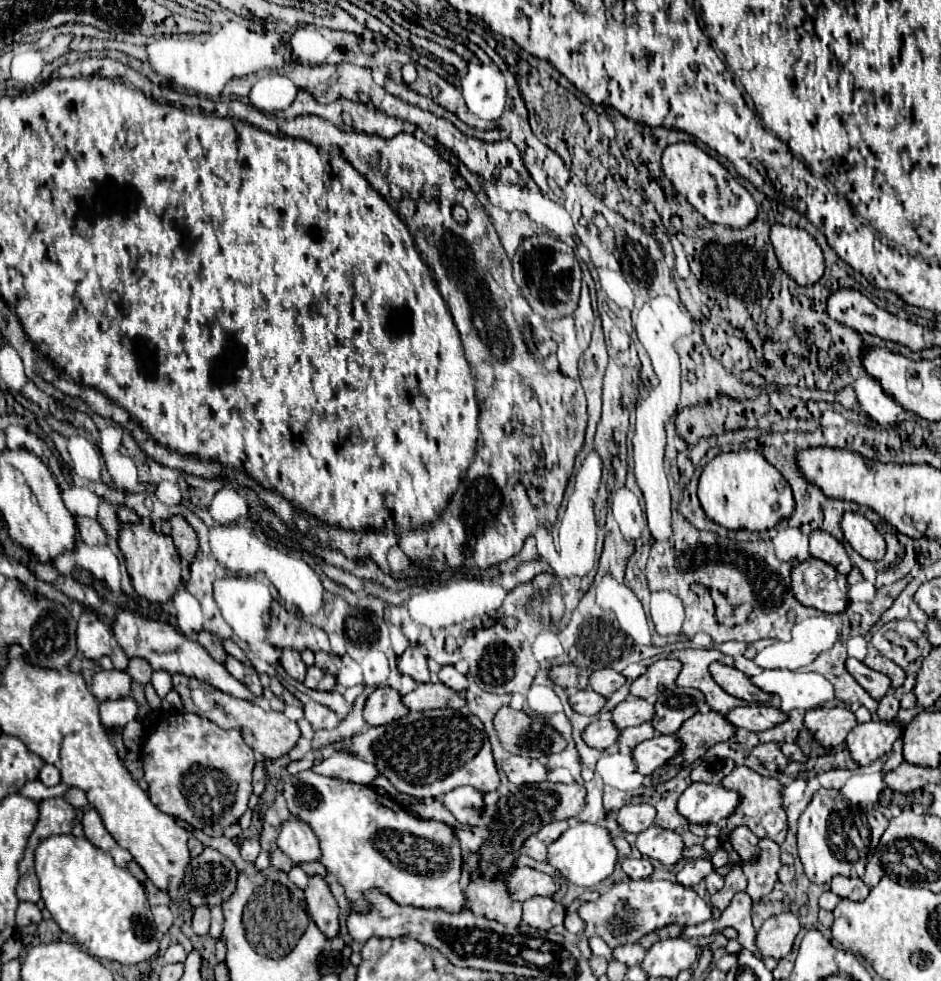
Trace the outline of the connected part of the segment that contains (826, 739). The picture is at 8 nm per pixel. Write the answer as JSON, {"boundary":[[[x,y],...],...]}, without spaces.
{"boundary":[[[820,706],[806,712],[804,718],[810,734],[826,748],[844,744],[848,732],[858,724],[856,716],[850,708],[844,706]]]}

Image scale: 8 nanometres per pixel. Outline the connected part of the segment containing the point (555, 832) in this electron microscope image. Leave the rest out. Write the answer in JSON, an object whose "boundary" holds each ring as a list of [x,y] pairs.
{"boundary":[[[550,822],[550,824],[546,824],[536,836],[546,844],[546,846],[550,846],[552,842],[556,842],[564,832],[566,832],[566,828],[568,828],[568,822]]]}

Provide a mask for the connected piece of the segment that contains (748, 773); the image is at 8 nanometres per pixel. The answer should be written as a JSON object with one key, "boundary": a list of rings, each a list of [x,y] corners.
{"boundary":[[[738,766],[732,774],[728,774],[724,780],[722,780],[722,786],[728,788],[728,790],[736,790],[738,794],[742,794],[744,802],[740,802],[740,810],[736,810],[736,814],[732,814],[732,818],[728,818],[728,824],[726,828],[722,830],[722,836],[720,840],[726,840],[728,838],[728,832],[732,828],[736,828],[738,824],[746,824],[758,838],[766,838],[766,832],[762,828],[762,822],[760,818],[766,814],[766,812],[774,812],[782,822],[786,822],[786,810],[782,806],[782,784],[776,780],[776,778],[766,778],[766,776],[760,776],[758,772],[746,768],[746,766]]]}

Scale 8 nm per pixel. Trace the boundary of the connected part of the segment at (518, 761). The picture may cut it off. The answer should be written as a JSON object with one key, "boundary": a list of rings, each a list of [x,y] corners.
{"boundary":[[[510,756],[502,762],[502,772],[512,784],[534,784],[534,782],[544,782],[548,772],[546,768],[532,758],[524,756]]]}

